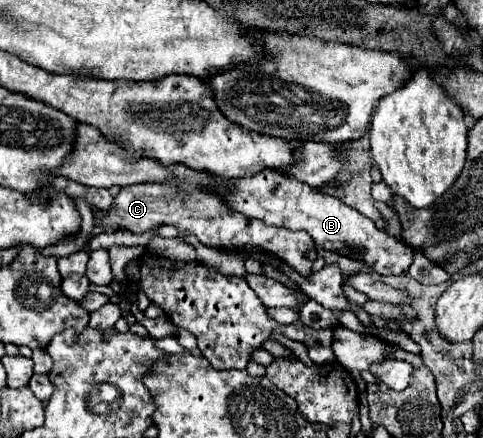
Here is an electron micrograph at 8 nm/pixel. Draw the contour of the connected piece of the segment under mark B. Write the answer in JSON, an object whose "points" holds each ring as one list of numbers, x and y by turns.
{"points":[[263,170,261,174,249,178,237,178,229,182,231,182,231,190,225,194,227,206,249,218,257,218,257,220,261,218,267,224,283,226,289,230,305,230,311,234,317,246,349,256,353,260,363,260,379,274,401,276,409,270,413,262,415,250,407,246,403,240,397,240,387,232,377,230,375,224,369,218,361,216,357,210,345,206,333,196,323,194,317,188,305,186,295,178,275,174,273,170]]}

